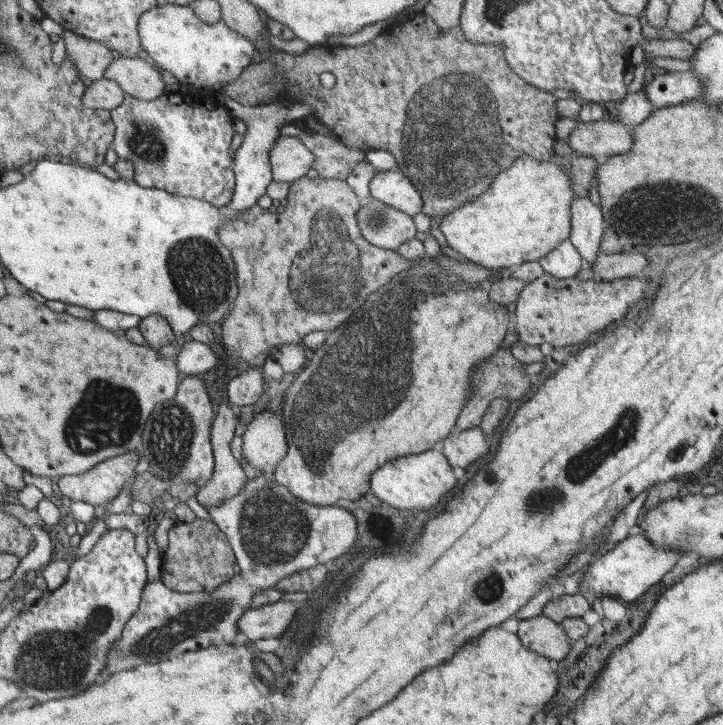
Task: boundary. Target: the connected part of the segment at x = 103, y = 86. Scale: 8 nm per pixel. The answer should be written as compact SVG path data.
M103 77L94 80L86 87L83 95L83 104L90 109L114 110L122 104L125 92L123 88L113 80Z

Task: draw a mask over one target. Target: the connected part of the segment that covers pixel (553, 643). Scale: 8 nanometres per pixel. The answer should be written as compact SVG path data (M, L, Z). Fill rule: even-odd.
M543 614L529 619L519 619L519 629L516 634L526 649L556 662L564 660L572 646L565 628Z

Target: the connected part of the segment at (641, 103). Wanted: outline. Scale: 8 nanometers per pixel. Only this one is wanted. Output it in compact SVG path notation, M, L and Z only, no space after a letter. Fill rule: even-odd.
M640 89L627 95L618 102L610 105L611 117L627 126L642 124L655 110L647 94Z

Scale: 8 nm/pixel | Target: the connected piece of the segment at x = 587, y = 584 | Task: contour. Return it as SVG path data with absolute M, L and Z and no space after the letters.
M643 533L629 535L586 567L579 580L579 592L589 598L614 597L621 601L635 601L641 598L650 586L658 584L681 556L681 550L654 546Z

